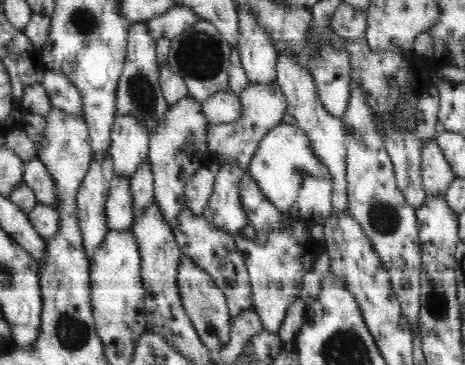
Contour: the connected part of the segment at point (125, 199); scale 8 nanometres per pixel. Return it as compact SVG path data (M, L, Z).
M115 174L106 201L106 227L115 232L132 229L133 217L131 180Z

